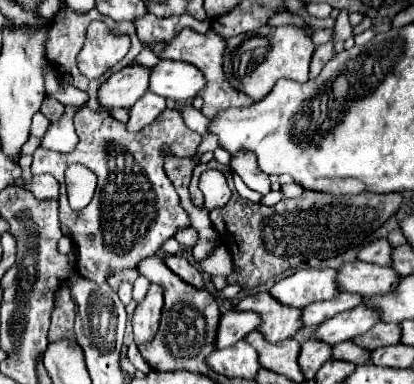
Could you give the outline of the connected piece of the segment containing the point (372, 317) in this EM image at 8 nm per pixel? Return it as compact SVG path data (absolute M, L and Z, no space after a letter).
M364 302L360 306L356 306L354 310L342 312L330 320L326 320L316 332L314 338L334 346L338 342L350 340L358 334L364 334L366 330L370 330L372 326L376 326L380 322L378 318L378 310L370 310Z

